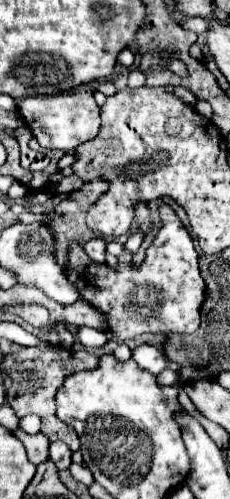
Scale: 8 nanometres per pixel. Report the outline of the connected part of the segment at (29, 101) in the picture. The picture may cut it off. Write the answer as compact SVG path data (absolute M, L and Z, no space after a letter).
M73 89L51 97L27 97L19 101L19 113L39 145L45 149L73 151L77 145L95 139L101 127L99 107L95 105L91 89Z

